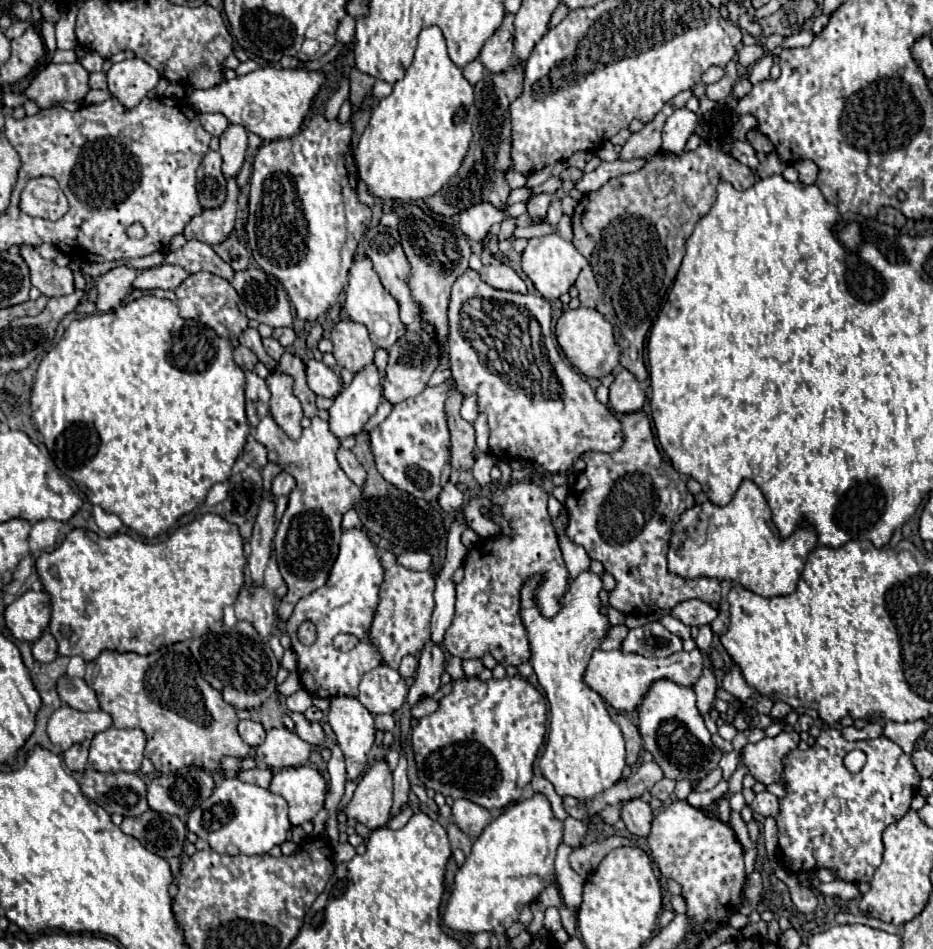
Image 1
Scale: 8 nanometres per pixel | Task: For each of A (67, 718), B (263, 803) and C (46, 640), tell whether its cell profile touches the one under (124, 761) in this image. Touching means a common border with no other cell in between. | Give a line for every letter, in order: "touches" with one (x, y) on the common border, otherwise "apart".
A: touches (101, 731)
B: apart
C: apart

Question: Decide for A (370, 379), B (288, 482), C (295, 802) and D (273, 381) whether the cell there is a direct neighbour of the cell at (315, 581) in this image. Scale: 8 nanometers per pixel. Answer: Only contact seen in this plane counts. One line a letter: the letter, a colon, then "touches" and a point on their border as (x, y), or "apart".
A: touches (332, 432)
B: touches (293, 478)
C: apart
D: touches (283, 430)

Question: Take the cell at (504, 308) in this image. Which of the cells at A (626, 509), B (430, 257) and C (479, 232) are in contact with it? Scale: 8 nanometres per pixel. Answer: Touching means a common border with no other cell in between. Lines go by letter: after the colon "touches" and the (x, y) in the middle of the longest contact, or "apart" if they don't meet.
A: touches (612, 450)
B: touches (448, 306)
C: apart

